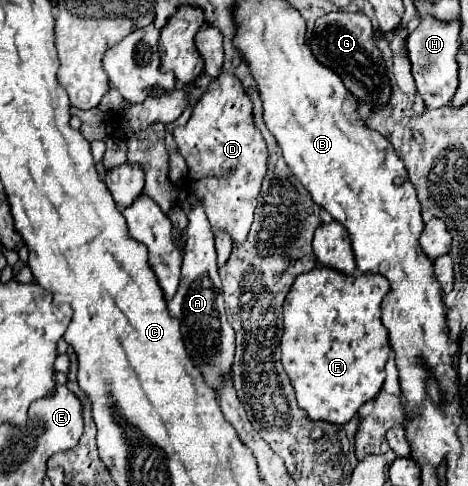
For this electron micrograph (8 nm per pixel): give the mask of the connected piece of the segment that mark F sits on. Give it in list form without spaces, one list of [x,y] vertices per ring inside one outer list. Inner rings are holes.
[[[337,221],[321,225],[315,231],[313,251],[319,263],[325,267],[313,269],[311,273],[303,273],[301,277],[297,277],[295,287],[287,295],[283,311],[285,331],[281,337],[281,363],[291,379],[299,407],[305,409],[313,421],[343,425],[359,413],[363,403],[375,399],[385,383],[385,363],[389,359],[391,347],[387,341],[387,329],[381,323],[381,301],[387,297],[387,291],[391,287],[383,275],[353,275],[357,267],[351,241],[343,225],[339,225]]]

